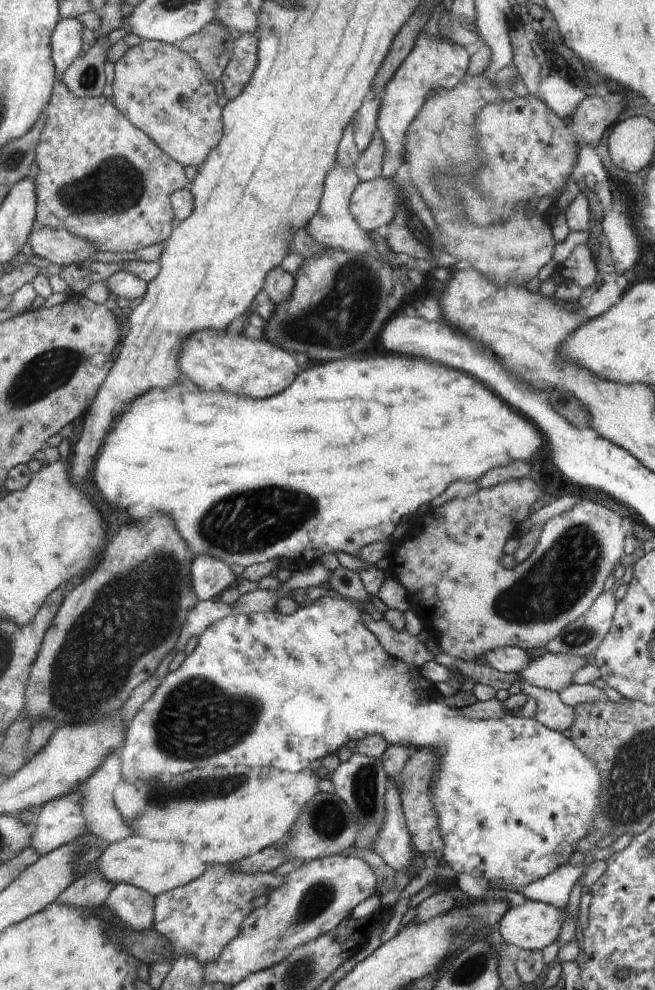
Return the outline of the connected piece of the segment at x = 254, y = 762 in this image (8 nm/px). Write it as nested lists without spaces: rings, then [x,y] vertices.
[[[322,596],[315,599],[306,608],[299,608],[294,614],[285,615],[276,609],[268,612],[246,614],[232,614],[213,624],[200,636],[199,644],[178,669],[173,669],[164,678],[155,694],[142,706],[142,710],[131,721],[128,731],[127,743],[119,753],[122,762],[122,776],[130,782],[146,782],[154,778],[164,776],[182,776],[192,770],[206,767],[228,767],[244,765],[252,768],[268,766],[268,768],[280,768],[288,772],[300,772],[308,770],[319,764],[322,760],[328,760],[328,756],[336,756],[340,748],[350,740],[360,740],[364,736],[382,736],[388,745],[398,744],[402,748],[436,748],[440,754],[436,780],[432,786],[432,804],[435,805],[436,816],[439,817],[440,836],[443,837],[443,862],[452,868],[457,874],[470,874],[474,878],[486,878],[490,882],[496,882],[498,887],[510,886],[509,890],[518,892],[516,888],[522,888],[544,878],[554,872],[556,868],[564,864],[574,864],[581,859],[578,844],[586,839],[596,806],[600,796],[600,772],[594,764],[594,760],[587,756],[572,739],[564,736],[547,725],[540,724],[534,717],[521,717],[507,714],[501,719],[470,719],[460,716],[459,709],[462,706],[452,704],[448,696],[436,696],[436,684],[428,680],[420,667],[412,668],[408,660],[400,660],[380,644],[380,636],[372,632],[372,624],[368,624],[368,608],[365,604],[352,600],[352,598],[334,598],[334,596]]]

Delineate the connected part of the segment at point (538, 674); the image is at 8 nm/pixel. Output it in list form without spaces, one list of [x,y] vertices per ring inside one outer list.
[[[547,651],[542,656],[532,659],[532,664],[519,672],[520,678],[532,686],[539,686],[557,693],[570,686],[572,674],[580,668],[588,666],[586,658],[574,654],[551,653]]]

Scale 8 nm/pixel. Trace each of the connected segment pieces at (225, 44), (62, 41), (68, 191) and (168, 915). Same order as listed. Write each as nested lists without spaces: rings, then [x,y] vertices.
[[[216,20],[179,46],[201,64],[208,80],[215,84],[223,80],[224,73],[232,62],[234,41],[229,28]]]
[[[64,17],[60,20],[53,36],[53,57],[59,72],[59,76],[66,74],[66,70],[72,66],[84,52],[84,40],[82,40],[82,22],[75,17]]]
[[[62,79],[56,83],[54,96],[50,106],[44,114],[46,116],[46,128],[42,135],[40,148],[38,148],[37,164],[39,165],[39,173],[36,176],[36,186],[38,186],[39,196],[39,214],[38,225],[46,226],[46,228],[54,228],[54,230],[68,230],[81,237],[92,240],[98,248],[106,252],[138,252],[142,248],[148,248],[162,242],[166,242],[174,232],[174,205],[172,204],[172,196],[180,189],[190,187],[188,176],[186,176],[186,168],[177,160],[174,160],[147,132],[140,130],[138,126],[116,106],[114,100],[100,97],[76,96]]]
[[[210,864],[208,870],[194,882],[183,887],[170,890],[166,894],[156,896],[156,924],[154,930],[164,934],[181,956],[196,956],[204,966],[222,958],[224,950],[232,944],[232,940],[240,934],[244,920],[254,908],[252,900],[258,896],[270,896],[272,890],[278,890],[284,882],[288,882],[288,874],[273,872],[238,872],[232,864]]]

